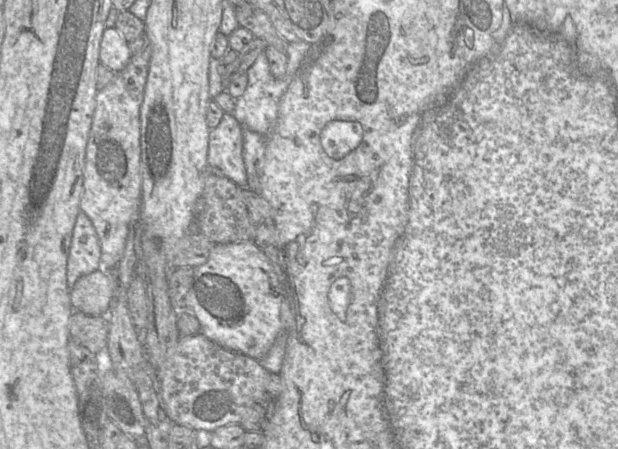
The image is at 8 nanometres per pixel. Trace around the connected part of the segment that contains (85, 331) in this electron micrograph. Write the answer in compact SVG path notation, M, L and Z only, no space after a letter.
M74 311L69 319L69 336L93 354L106 351L108 316L89 316Z

